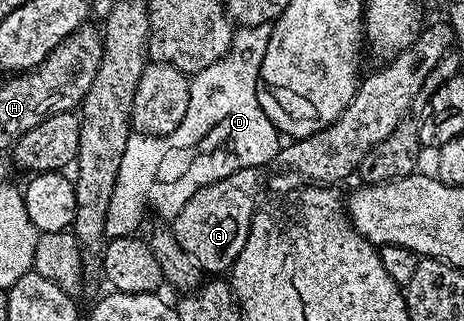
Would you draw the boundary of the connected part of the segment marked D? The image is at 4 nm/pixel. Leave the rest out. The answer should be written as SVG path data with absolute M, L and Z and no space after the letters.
M270 23L236 27L232 31L227 55L192 75L190 79L186 114L191 118L207 118L209 142L213 146L211 168L215 172L215 181L224 179L241 168L263 168L263 165L278 157L281 149L281 135L265 116L264 109L257 100L256 90L271 27Z

